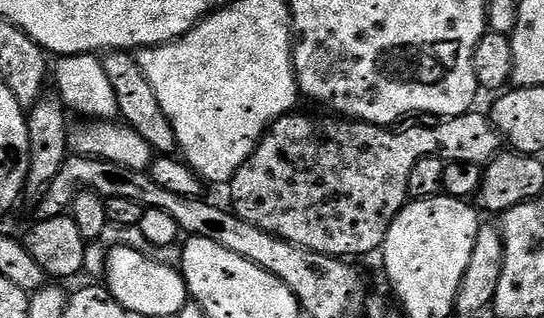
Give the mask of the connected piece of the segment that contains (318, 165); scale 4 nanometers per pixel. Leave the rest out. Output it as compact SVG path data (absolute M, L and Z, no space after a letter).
M291 112L266 129L258 147L244 160L228 184L233 214L293 246L343 260L358 260L361 254L381 251L392 220L396 220L410 198L408 182L412 168L426 157L440 158L446 164L467 162L485 167L497 158L503 145L501 134L485 113L471 112L439 121L436 128L414 124L397 134L397 129L373 126L371 122L347 120L342 116L309 118Z

